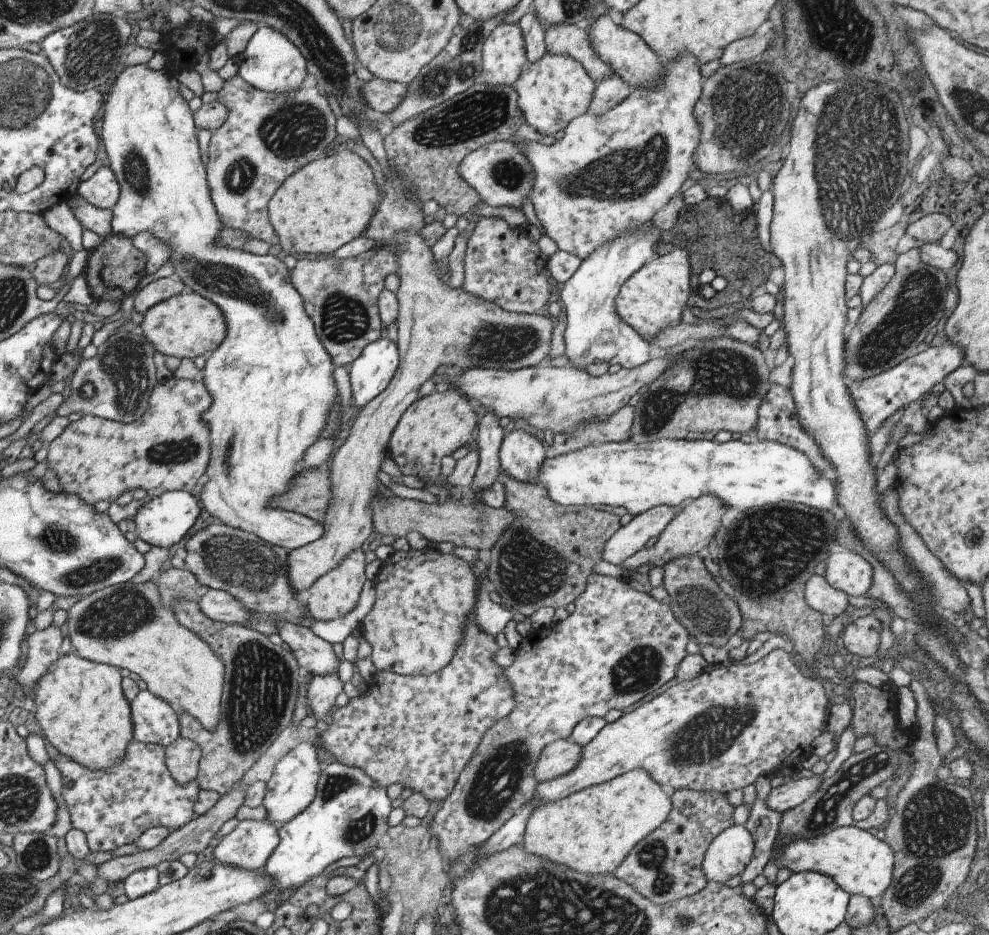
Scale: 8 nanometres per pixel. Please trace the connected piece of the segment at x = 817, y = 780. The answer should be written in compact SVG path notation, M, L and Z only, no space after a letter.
M808 773L808 776L799 780L786 781L778 787L773 787L770 796L766 798L768 808L782 813L804 804L808 798L814 796L814 792L820 790L824 782L823 775Z

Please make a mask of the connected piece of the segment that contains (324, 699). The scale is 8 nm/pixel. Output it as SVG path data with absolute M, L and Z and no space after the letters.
M337 672L313 676L308 684L307 700L310 714L319 721L321 728L336 708L336 698L343 692L343 684L338 680Z

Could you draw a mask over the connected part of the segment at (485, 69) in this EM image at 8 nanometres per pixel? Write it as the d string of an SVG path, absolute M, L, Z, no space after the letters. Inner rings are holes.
M497 25L484 43L482 58L482 83L514 86L528 66L525 40L519 25Z

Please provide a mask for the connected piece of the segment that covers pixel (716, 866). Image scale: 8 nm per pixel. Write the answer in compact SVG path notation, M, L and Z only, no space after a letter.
M735 826L724 830L714 838L710 844L709 850L706 850L704 862L702 864L702 872L708 881L716 883L728 882L734 876L742 875L746 870L746 866L750 864L754 854L754 838L752 834L746 830L746 826Z

